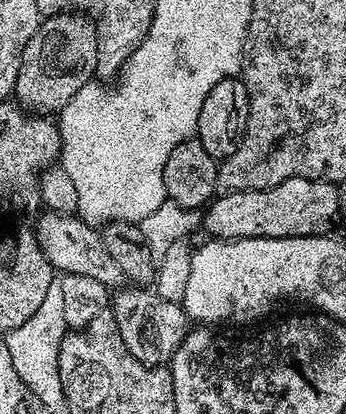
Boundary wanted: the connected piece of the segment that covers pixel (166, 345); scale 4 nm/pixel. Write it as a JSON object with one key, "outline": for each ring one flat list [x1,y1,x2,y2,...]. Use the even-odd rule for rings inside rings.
{"outline":[[134,285,125,286,111,296,110,310,118,321,118,333,126,349,148,367,167,364,190,327,190,320,180,303,164,300,155,290,139,289]]}

